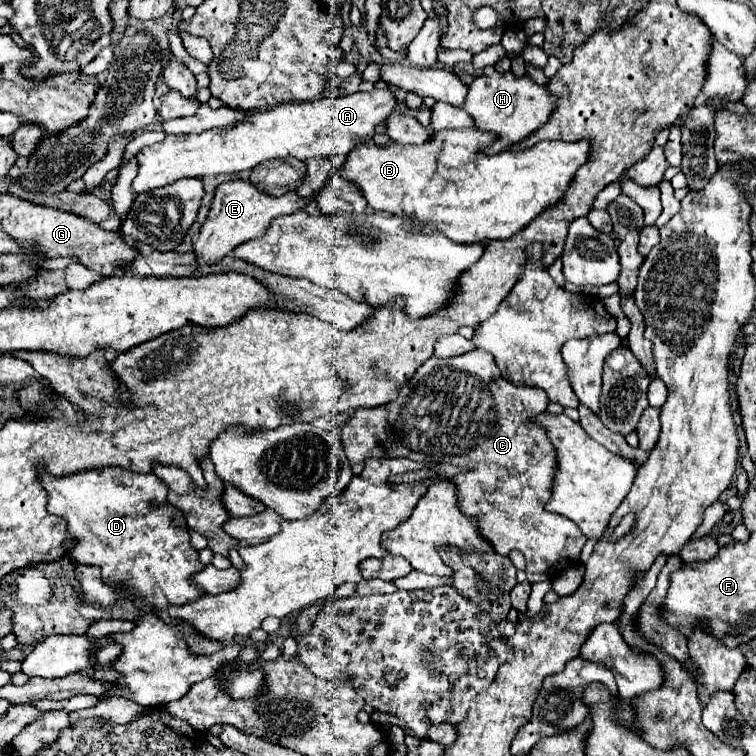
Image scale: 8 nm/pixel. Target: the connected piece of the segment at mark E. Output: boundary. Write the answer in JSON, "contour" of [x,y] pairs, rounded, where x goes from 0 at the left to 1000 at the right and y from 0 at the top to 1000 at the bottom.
{"contour":[[[307,238],[307,241],[291,243],[286,249],[275,288],[267,296],[267,302],[257,317],[254,333],[259,336],[262,352],[291,347],[296,339],[302,339],[320,320],[344,315],[365,286],[389,283],[405,272],[407,272],[407,267],[399,267],[394,262],[394,257],[389,257],[389,254],[381,254],[370,262],[362,262],[362,259],[354,259],[354,257],[339,251],[328,238]]]}

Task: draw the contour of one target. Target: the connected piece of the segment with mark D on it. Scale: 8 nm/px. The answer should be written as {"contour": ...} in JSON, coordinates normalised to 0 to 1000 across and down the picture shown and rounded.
{"contour":[[[143,616],[106,622],[87,630],[63,627],[53,630],[53,638],[63,651],[63,680],[79,683],[87,690],[93,709],[98,712],[98,725],[93,728],[95,738],[103,746],[127,746],[140,772],[167,772],[169,780],[190,794],[190,799],[201,802],[220,825],[230,823],[222,812],[222,799],[246,799],[270,786],[251,770],[251,762],[265,757],[270,746],[262,741],[262,728],[254,725],[254,720],[249,717],[246,685],[238,675],[220,664],[222,643],[217,643],[217,638],[212,638],[206,627],[180,627],[167,619]]]}

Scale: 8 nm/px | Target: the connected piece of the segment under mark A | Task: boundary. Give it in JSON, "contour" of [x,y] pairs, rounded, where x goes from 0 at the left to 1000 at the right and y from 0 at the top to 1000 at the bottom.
{"contour":[[[519,116],[471,122],[463,127],[421,130],[410,135],[370,138],[360,146],[339,148],[331,156],[312,161],[302,169],[272,172],[265,177],[220,180],[214,188],[190,193],[183,209],[183,233],[175,241],[180,257],[222,246],[238,235],[267,235],[275,230],[315,230],[333,225],[349,212],[360,209],[394,209],[407,212],[415,206],[458,206],[474,185],[492,188],[495,169],[524,146],[524,124]]]}

